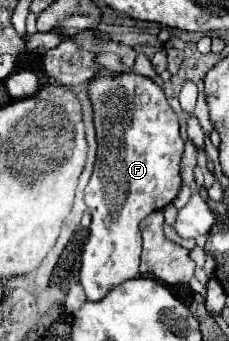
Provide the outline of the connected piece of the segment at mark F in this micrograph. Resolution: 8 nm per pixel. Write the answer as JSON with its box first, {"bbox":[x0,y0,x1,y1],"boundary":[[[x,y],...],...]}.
{"bbox":[80,73,184,301],"boundary":[[[100,73],[88,81],[88,97],[94,109],[94,127],[96,127],[96,141],[98,153],[94,163],[94,173],[86,185],[86,205],[92,215],[90,237],[84,247],[82,269],[80,269],[80,283],[90,301],[102,299],[110,287],[138,277],[140,265],[140,251],[142,251],[142,237],[138,223],[156,209],[166,207],[174,201],[180,191],[182,177],[180,177],[180,159],[184,153],[184,139],[180,137],[178,117],[170,107],[162,87],[158,87],[150,77],[138,73],[120,73],[108,75]]]}

